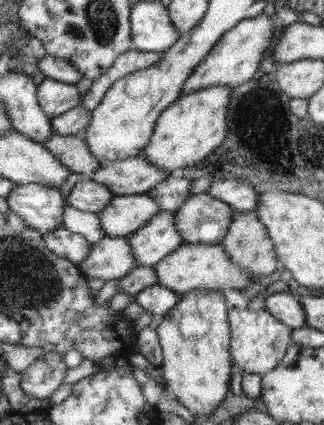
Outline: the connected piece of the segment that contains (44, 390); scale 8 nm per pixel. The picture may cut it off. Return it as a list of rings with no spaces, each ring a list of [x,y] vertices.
[[[57,350],[44,352],[23,372],[21,372],[20,387],[32,399],[45,399],[67,377],[68,365],[63,360],[63,354]]]

